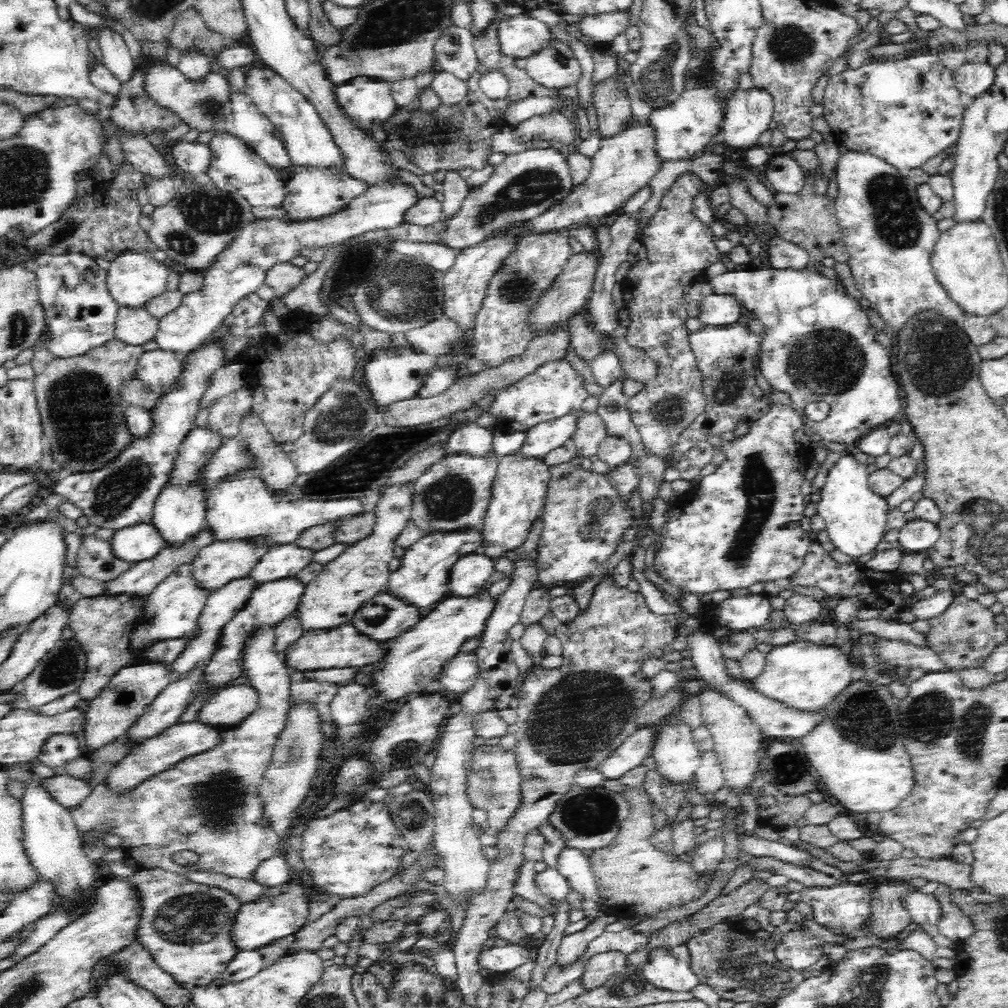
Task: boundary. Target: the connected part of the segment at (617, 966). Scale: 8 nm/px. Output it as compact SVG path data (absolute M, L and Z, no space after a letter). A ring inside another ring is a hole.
M600 952L589 957L582 975L584 986L590 989L602 986L610 977L629 972L629 955L623 952Z

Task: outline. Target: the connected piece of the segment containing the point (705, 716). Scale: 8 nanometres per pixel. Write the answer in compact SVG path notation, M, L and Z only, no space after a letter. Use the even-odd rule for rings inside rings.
M703 685L697 695L700 696L703 726L711 733L715 745L713 752L718 756L727 786L739 794L742 788L750 785L758 771L757 753L765 737L750 713L720 689Z

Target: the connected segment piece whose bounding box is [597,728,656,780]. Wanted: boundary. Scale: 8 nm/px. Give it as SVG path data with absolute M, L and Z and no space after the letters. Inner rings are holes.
M656 728L637 730L621 742L605 760L600 762L597 770L604 779L620 779L626 772L642 766L642 762L653 750Z

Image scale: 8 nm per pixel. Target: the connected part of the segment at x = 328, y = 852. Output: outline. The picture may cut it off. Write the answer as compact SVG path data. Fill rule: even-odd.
M354 800L349 806L334 811L326 818L313 817L307 823L306 830L297 842L300 858L306 866L306 872L312 876L314 888L318 888L338 898L356 898L370 892L375 886L392 878L399 870L400 858L410 849L406 838L400 835L389 804L385 801Z

